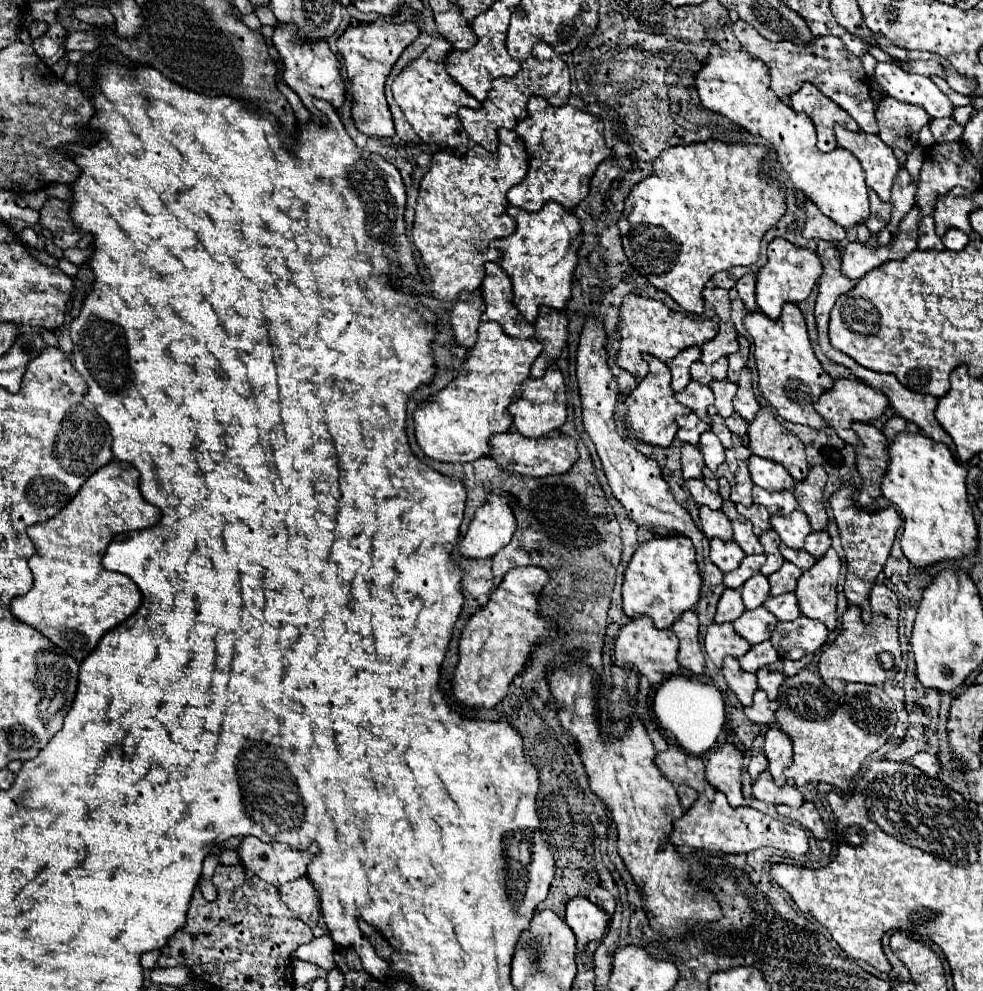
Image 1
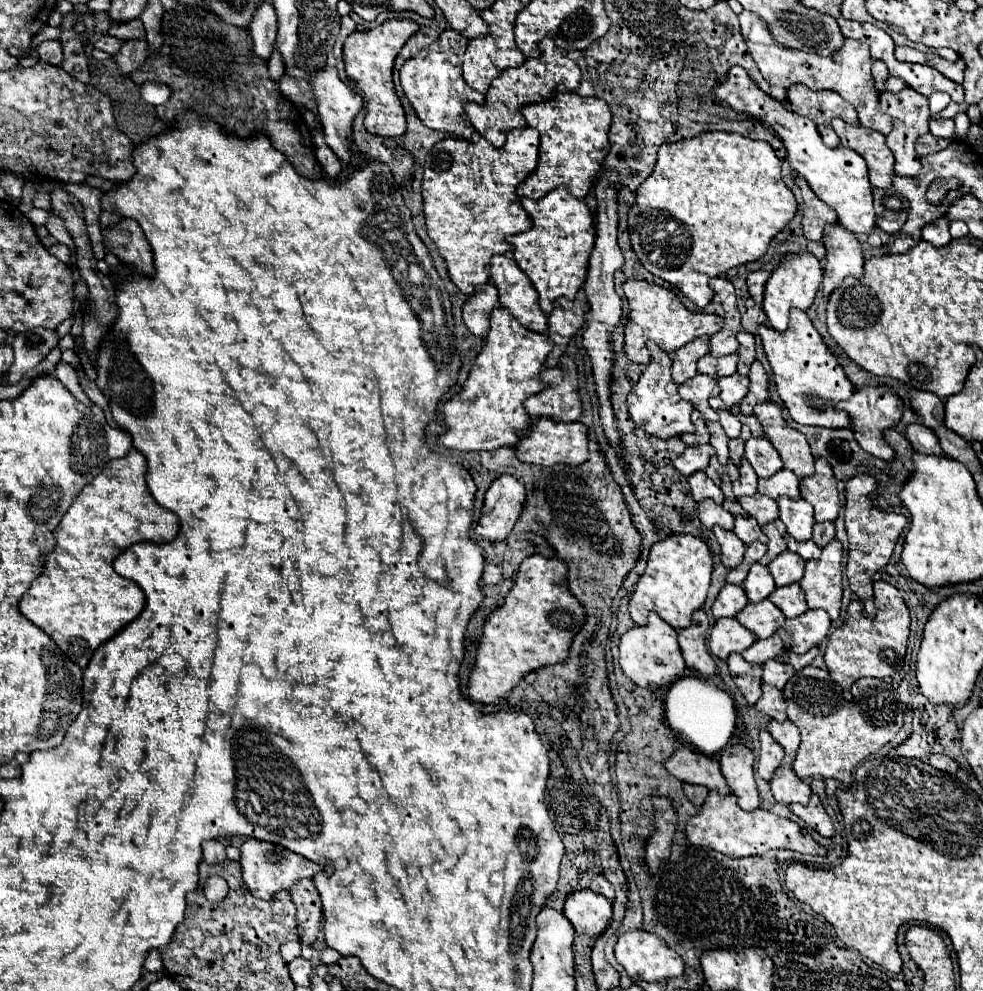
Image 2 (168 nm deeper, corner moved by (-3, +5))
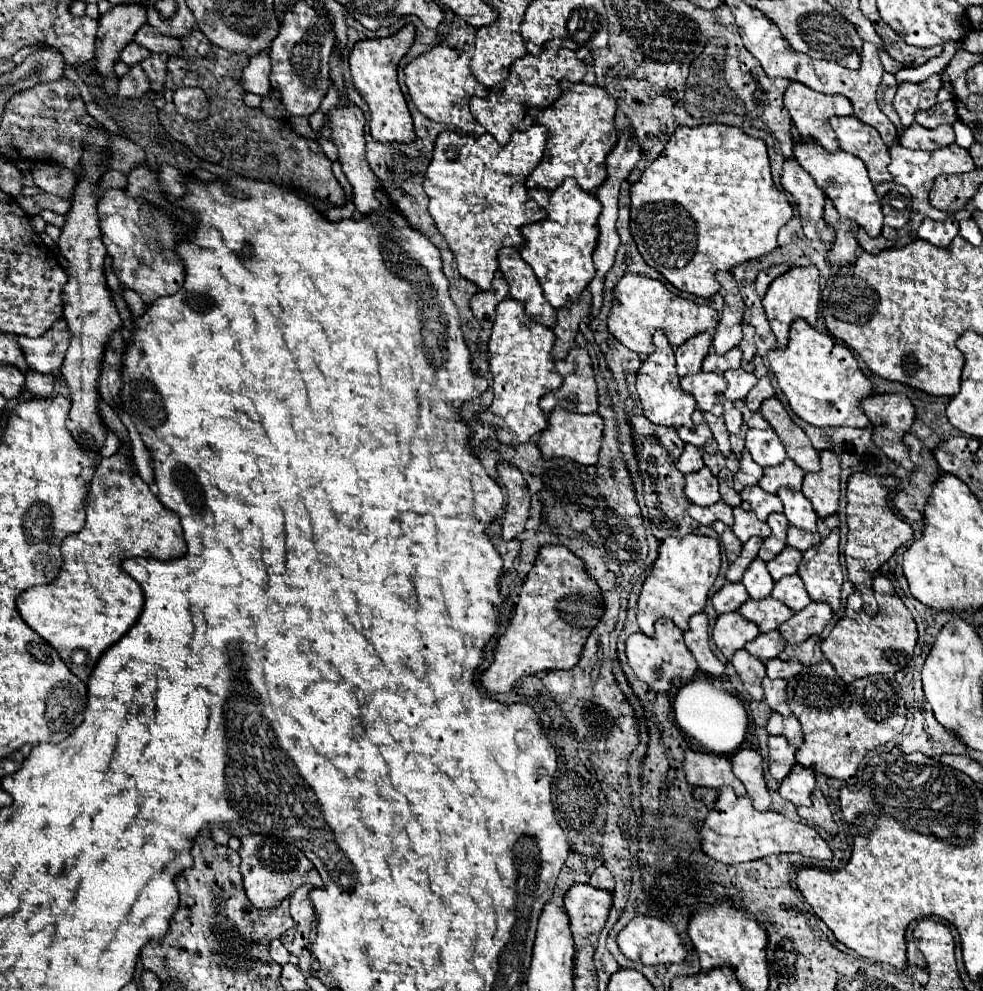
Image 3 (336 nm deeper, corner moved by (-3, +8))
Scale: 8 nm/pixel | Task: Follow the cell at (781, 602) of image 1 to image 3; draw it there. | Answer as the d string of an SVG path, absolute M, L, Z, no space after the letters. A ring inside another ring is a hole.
M799 575L783 577L781 581L777 581L773 591L771 591L771 597L779 599L787 607L791 607L793 611L801 611L803 607L807 607L811 603L811 597L807 595L805 585L803 585Z

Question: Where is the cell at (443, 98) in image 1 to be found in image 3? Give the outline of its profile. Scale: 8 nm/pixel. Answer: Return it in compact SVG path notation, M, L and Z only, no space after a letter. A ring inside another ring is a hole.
M455 19L449 39L433 47L429 53L419 55L405 67L405 85L419 113L437 123L455 125L465 133L473 133L473 127L477 125L469 111L469 99L484 98L489 93L489 89L483 83L479 83L469 69L471 55L475 51L475 31L477 29L465 23L463 19Z

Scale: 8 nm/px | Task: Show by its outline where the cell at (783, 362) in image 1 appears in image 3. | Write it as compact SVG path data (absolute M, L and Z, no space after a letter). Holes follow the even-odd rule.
M795 319L789 345L769 353L769 363L797 417L815 427L869 427L861 401L873 395L871 381L863 375L853 351L833 337L819 333L807 321Z

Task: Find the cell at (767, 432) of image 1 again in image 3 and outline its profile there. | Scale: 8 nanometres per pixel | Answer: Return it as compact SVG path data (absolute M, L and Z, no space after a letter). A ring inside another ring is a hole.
M777 397L765 399L759 413L771 423L771 427L779 435L789 459L793 459L805 473L819 471L819 453L813 449L805 431L789 417Z

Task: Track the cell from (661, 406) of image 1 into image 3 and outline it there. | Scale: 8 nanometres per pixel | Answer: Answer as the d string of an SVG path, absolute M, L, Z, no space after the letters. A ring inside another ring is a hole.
M655 331L653 333L653 343L655 343L655 353L651 353L639 373L637 373L637 381L635 381L635 387L637 387L637 393L639 393L639 399L641 399L641 405L643 405L643 415L655 423L655 425L667 425L667 427L695 427L693 421L691 421L691 415L693 411L697 409L697 401L693 395L687 395L681 385L679 385L679 375L675 371L675 355L673 355L673 349L667 341L667 337L663 335L663 331Z

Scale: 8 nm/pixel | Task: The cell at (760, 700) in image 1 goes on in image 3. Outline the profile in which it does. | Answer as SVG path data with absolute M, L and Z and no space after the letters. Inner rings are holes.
M763 679L763 691L765 691L765 703L771 707L771 711L777 711L785 717L791 715L791 709L787 705L787 681L785 679Z

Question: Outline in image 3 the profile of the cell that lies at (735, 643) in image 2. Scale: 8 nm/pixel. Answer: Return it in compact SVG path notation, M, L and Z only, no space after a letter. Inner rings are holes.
M723 613L719 615L715 627L713 627L713 641L719 647L719 651L731 661L733 653L743 649L745 643L753 641L759 635L759 627L735 613Z

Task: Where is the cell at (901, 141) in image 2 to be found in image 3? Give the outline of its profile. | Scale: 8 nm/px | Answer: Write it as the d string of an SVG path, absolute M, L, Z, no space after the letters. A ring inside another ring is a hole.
M929 75L921 83L899 83L893 107L901 117L903 127L915 121L915 111L929 109L937 103L937 91L941 89L941 77Z

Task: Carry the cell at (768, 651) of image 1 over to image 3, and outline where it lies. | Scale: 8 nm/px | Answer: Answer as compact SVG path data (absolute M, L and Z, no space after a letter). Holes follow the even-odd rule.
M771 631L771 633L761 633L757 639L749 641L745 645L745 649L749 651L749 655L761 659L761 661L769 661L773 657L779 657L779 653L785 649L787 641L781 637L779 631Z

